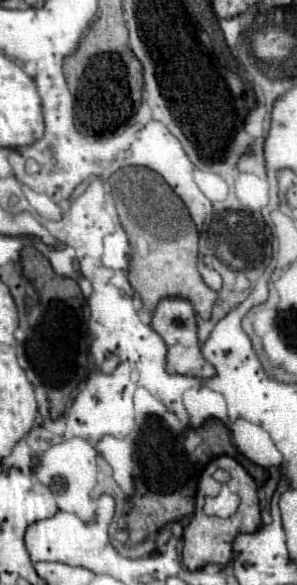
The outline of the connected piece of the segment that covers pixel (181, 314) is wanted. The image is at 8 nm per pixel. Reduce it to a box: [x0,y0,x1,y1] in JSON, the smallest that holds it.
[152,298,216,378]

